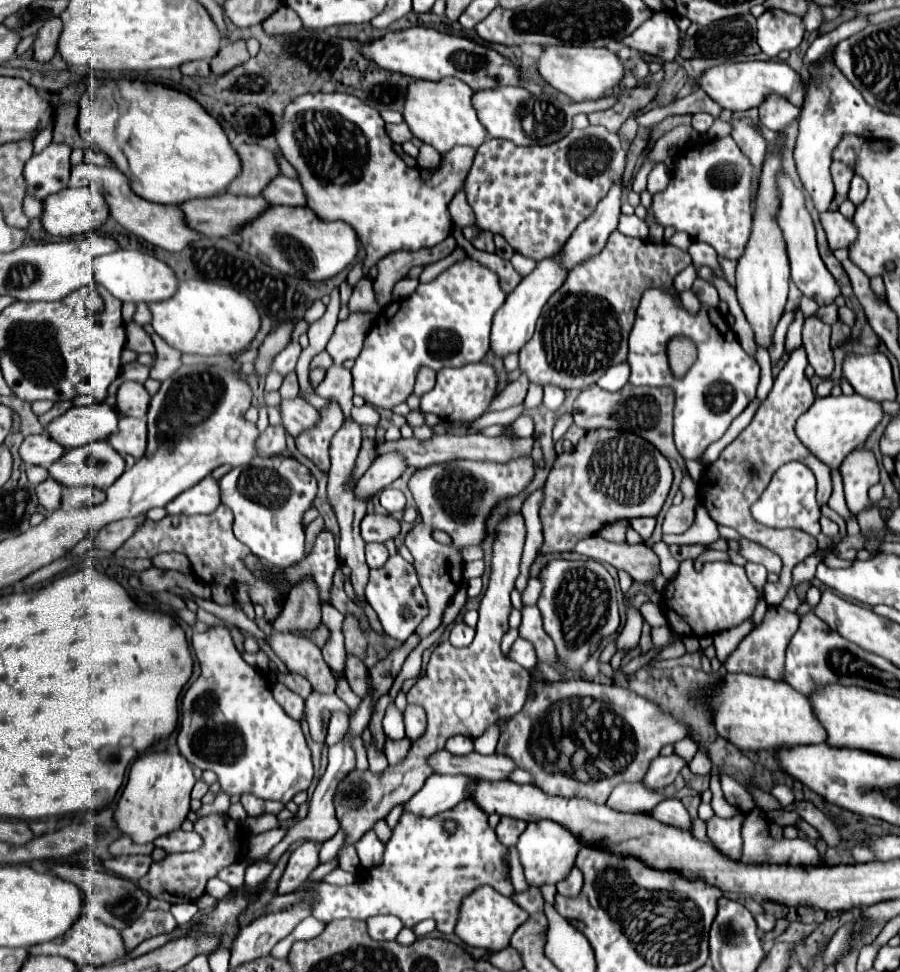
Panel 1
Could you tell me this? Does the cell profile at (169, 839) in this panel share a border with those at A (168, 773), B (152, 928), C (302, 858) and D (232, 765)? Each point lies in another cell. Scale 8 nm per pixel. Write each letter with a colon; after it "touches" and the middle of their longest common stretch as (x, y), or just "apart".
A: touches (166, 832)
B: apart
C: apart
D: apart

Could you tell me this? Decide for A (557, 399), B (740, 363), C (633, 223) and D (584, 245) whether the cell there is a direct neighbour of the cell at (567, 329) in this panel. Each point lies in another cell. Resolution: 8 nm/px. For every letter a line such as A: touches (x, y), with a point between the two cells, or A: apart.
A: touches (555, 385)
B: touches (635, 314)
C: touches (631, 236)
D: touches (595, 255)

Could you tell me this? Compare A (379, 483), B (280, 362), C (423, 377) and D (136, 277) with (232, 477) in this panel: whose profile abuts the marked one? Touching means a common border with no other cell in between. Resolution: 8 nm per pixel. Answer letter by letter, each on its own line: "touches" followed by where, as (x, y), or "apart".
A: apart
B: apart
C: apart
D: apart

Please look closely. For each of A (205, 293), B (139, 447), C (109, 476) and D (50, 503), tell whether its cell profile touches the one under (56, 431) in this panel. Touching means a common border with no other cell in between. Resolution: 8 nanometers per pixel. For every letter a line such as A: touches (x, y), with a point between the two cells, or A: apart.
A: apart
B: touches (116, 430)
C: touches (86, 444)
D: apart

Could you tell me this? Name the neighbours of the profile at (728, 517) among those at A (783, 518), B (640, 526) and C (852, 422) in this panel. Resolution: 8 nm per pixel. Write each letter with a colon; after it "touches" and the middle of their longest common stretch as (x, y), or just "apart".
A: touches (767, 486)
B: apart
C: touches (812, 452)

